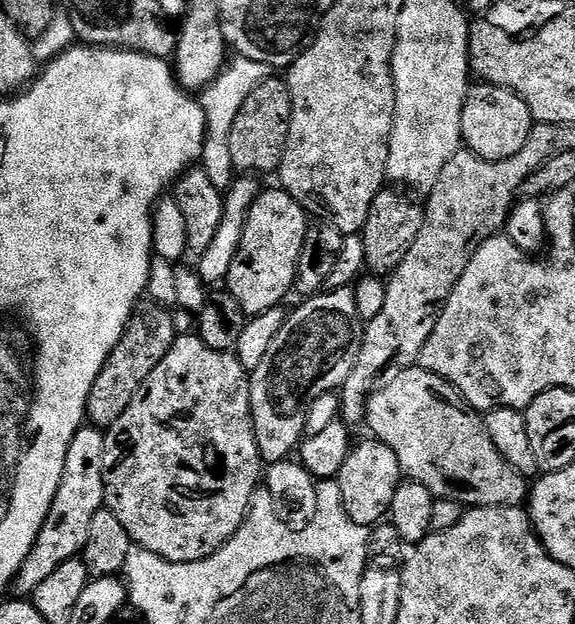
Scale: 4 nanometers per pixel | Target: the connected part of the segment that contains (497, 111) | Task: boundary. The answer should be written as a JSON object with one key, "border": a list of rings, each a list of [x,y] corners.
{"border":[[[475,82],[468,87],[465,106],[461,110],[461,134],[466,151],[477,154],[483,160],[504,160],[513,158],[521,146],[525,146],[532,126],[531,108],[513,90],[496,84]]]}

